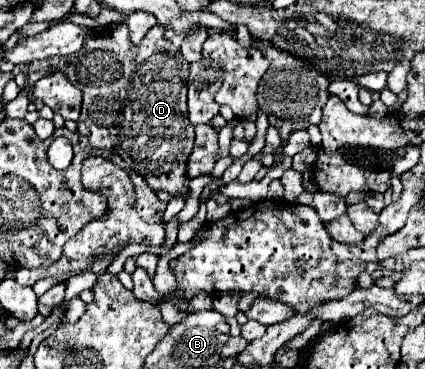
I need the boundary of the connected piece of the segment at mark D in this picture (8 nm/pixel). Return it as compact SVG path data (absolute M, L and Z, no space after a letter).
M156 24L150 28L148 36L136 46L128 40L128 28L106 28L104 32L90 32L86 36L84 48L72 56L52 56L46 60L34 60L28 66L28 82L36 84L38 78L46 76L48 68L64 72L72 84L82 92L82 114L78 118L78 132L90 140L94 148L116 152L132 170L136 170L154 190L164 190L170 196L184 196L188 192L188 176L184 176L188 166L188 156L194 148L194 126L188 120L186 108L186 80L188 62L184 68L184 58L166 38L164 28Z

